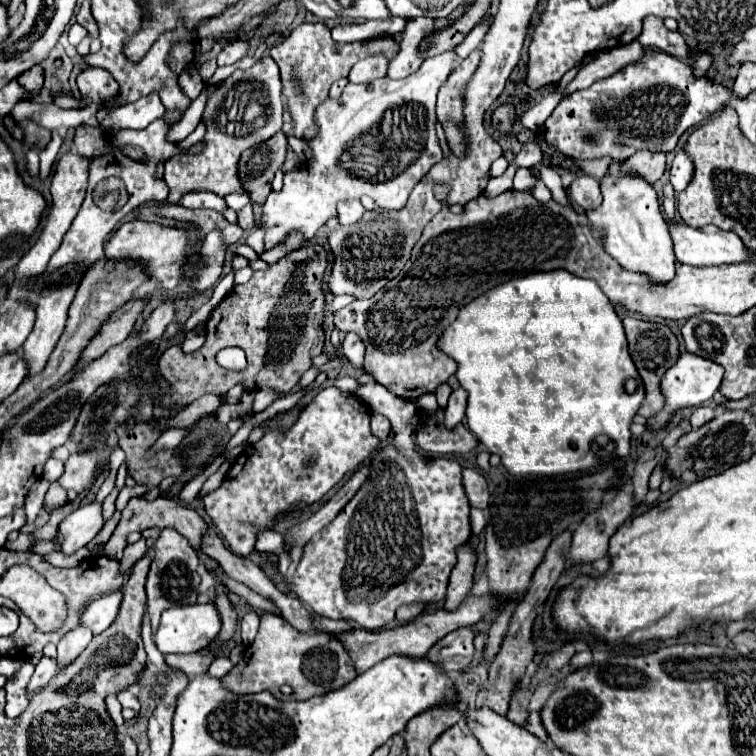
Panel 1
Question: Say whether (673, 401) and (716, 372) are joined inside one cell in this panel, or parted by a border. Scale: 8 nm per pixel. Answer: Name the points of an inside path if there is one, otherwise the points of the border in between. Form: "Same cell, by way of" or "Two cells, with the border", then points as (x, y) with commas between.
Same cell, by way of (698, 397)

